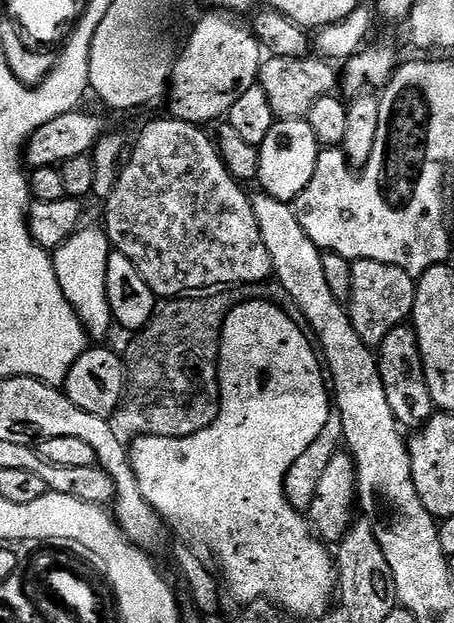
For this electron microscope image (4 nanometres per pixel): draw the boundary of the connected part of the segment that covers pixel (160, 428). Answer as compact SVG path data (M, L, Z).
M248 283L234 289L223 289L218 293L207 293L202 297L180 297L160 302L155 308L147 326L134 336L135 339L125 351L125 370L127 372L127 390L123 402L109 422L117 441L130 444L132 439L141 435L156 435L170 439L184 439L195 435L208 427L219 416L219 346L223 340L223 326L229 313L244 301L270 300L280 307L285 314L299 327L306 328L305 313L285 293L278 283Z

